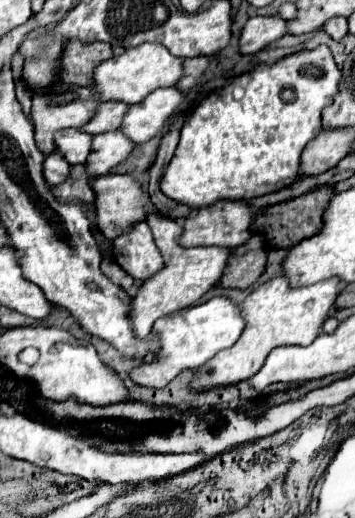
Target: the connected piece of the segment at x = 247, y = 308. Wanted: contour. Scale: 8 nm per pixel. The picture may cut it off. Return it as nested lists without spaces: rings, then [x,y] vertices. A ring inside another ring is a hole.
[[[275,277],[251,291],[241,303],[241,315],[245,319],[245,329],[237,343],[229,349],[219,351],[209,363],[203,363],[189,387],[195,391],[207,391],[215,387],[233,385],[253,377],[265,363],[271,349],[281,345],[309,345],[321,331],[325,319],[335,311],[333,303],[339,293],[339,279],[325,279],[309,287],[291,289],[285,277]]]

